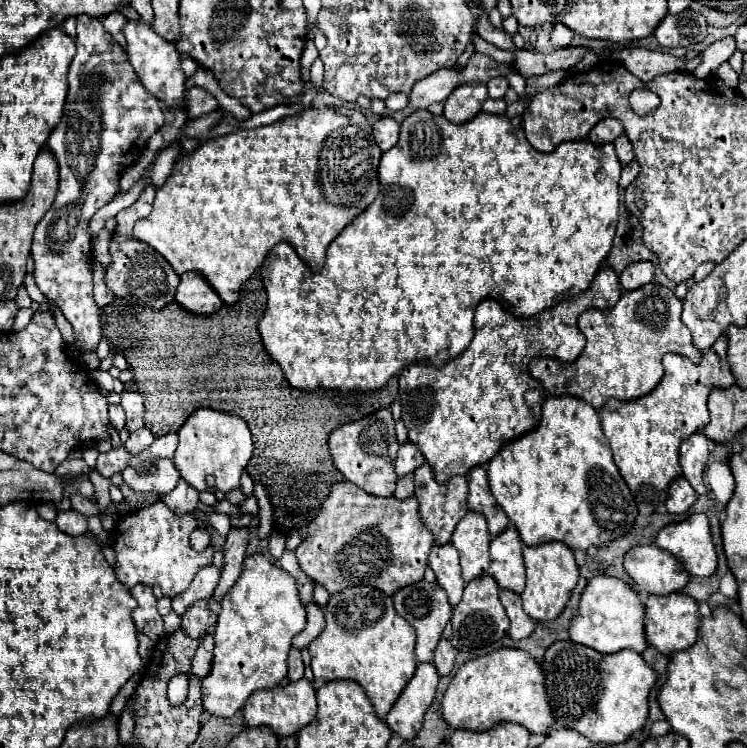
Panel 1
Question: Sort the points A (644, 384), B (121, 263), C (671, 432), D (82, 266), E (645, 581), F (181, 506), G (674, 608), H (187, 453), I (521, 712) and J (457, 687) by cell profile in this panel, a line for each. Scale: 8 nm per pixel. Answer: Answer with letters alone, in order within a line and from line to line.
A
B
C
D
E
F
G
H
I J

